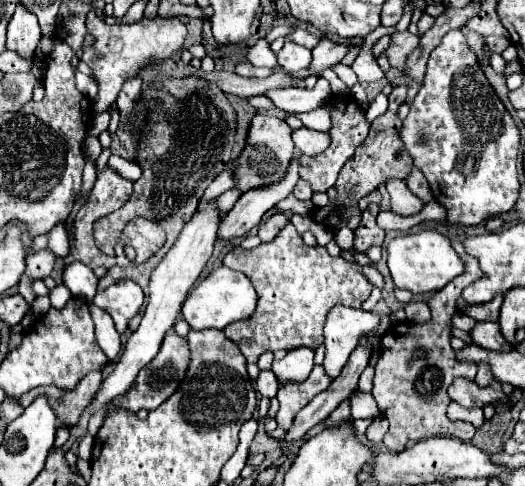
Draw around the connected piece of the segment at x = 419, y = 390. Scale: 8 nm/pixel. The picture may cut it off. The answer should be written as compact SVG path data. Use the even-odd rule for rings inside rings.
M452 243L454 251L462 257L466 271L458 275L452 283L448 283L442 291L434 293L434 297L428 301L432 303L432 319L424 325L418 323L394 323L386 329L386 333L380 337L380 359L376 363L376 375L374 375L374 389L372 395L382 411L382 415L388 419L390 429L384 435L384 445L390 451L404 451L410 443L416 443L420 439L428 437L456 437L464 443L468 443L476 429L470 423L452 423L446 419L446 407L450 403L448 399L448 385L454 377L476 377L476 363L474 361L458 361L456 351L450 345L452 339L452 317L456 313L456 299L460 297L462 289L476 281L480 277L480 267L476 259L468 257L462 243ZM416 347L426 349L426 357L418 359L410 365L410 359L414 355Z

